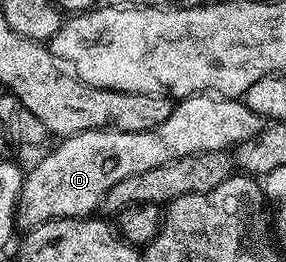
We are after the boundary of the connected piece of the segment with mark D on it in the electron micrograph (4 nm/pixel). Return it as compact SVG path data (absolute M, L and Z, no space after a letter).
M210 93L189 95L187 99L177 100L174 111L156 129L148 129L140 133L127 131L85 131L79 135L63 138L55 151L50 151L31 171L25 172L22 180L22 193L18 198L16 223L19 228L39 227L53 219L80 219L90 217L102 206L102 198L120 181L132 177L136 173L144 173L148 169L156 169L156 165L168 165L168 161L176 161L180 157L188 157L201 151L230 151L238 144L254 139L264 130L264 121L244 101L234 97L215 97Z

